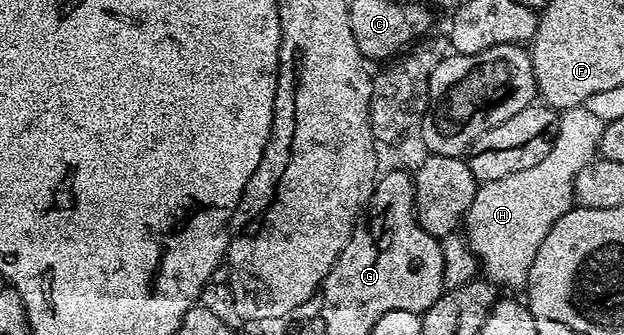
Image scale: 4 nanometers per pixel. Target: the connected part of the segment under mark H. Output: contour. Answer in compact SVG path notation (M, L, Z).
M587 105L563 109L557 119L556 136L552 140L551 149L541 162L527 170L507 175L506 178L483 181L477 187L474 202L464 219L464 236L487 279L501 287L523 289L527 285L529 268L538 247L553 228L554 222L574 206L573 180L578 170L584 169L595 159L604 126L605 121L595 117Z

